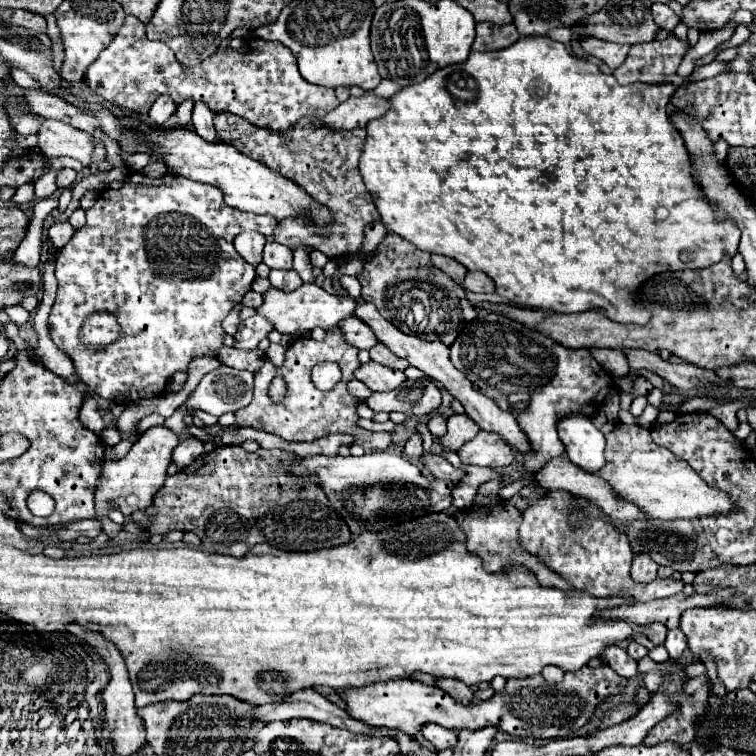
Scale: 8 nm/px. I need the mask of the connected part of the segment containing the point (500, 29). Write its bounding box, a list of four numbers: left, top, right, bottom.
[472,25,520,51]

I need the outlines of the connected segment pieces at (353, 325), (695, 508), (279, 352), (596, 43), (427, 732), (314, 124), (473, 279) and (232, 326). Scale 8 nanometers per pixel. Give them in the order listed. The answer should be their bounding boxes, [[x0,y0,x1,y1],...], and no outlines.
[[340,317,376,349],[594,423,736,519],[266,343,286,365],[580,37,630,71],[422,725,458,751],[214,113,380,257],[462,271,494,293],[222,305,240,335]]

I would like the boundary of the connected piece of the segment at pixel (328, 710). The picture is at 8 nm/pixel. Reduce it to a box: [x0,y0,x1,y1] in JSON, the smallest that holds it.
[252,689,384,737]

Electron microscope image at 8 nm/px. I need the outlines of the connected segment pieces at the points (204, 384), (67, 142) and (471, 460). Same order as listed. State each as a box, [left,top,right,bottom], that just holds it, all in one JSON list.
[[184,367,254,417],[38,119,94,167],[458,431,516,469]]

